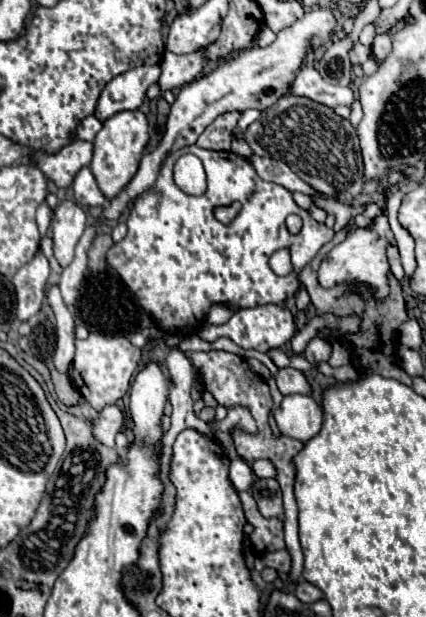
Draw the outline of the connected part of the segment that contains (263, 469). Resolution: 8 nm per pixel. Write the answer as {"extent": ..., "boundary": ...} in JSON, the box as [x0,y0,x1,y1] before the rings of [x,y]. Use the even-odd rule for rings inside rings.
{"extent":[253,459,275,479],"boundary":[[[259,459],[253,463],[253,473],[259,479],[268,479],[275,476],[275,468],[271,466],[271,462],[265,459]],[[257,468],[257,470],[255,470]]]}

